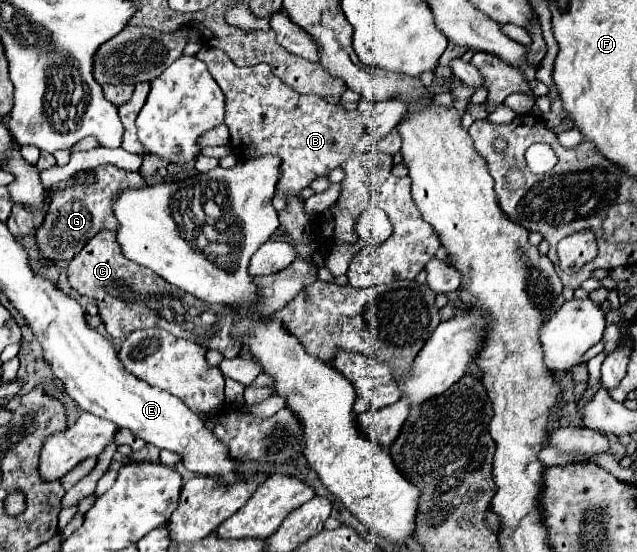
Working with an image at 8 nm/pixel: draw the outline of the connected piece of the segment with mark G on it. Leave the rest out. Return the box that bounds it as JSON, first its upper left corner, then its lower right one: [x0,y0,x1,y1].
[36,166,144,262]

